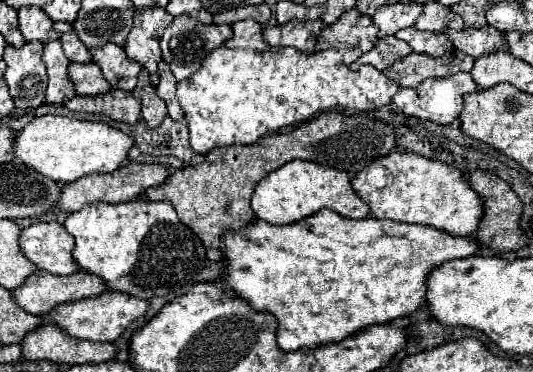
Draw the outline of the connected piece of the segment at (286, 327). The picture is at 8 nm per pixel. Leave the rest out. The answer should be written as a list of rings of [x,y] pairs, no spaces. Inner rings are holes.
[[[322,208],[320,212],[316,212],[314,216],[310,216],[308,220],[296,222],[296,224],[288,224],[288,226],[272,226],[268,222],[262,220],[254,220],[254,224],[250,224],[244,230],[234,230],[228,232],[222,238],[222,246],[224,246],[224,254],[226,254],[226,272],[224,272],[224,280],[226,284],[242,298],[246,298],[252,308],[258,310],[266,310],[270,314],[274,314],[278,318],[278,344],[282,350],[292,352],[292,350],[300,350],[300,348],[318,348],[322,344],[332,344],[332,342],[340,342],[368,326],[374,324],[388,324],[396,318],[404,318],[410,316],[412,312],[416,312],[420,306],[426,304],[426,278],[428,274],[438,268],[440,264],[448,262],[448,260],[456,260],[456,258],[468,258],[480,252],[480,244],[472,238],[472,236],[452,236],[448,232],[440,232],[438,228],[432,226],[424,226],[424,224],[404,224],[404,222],[396,222],[396,220],[380,220],[380,218],[364,218],[364,220],[352,220],[352,218],[344,218],[328,208]]]

